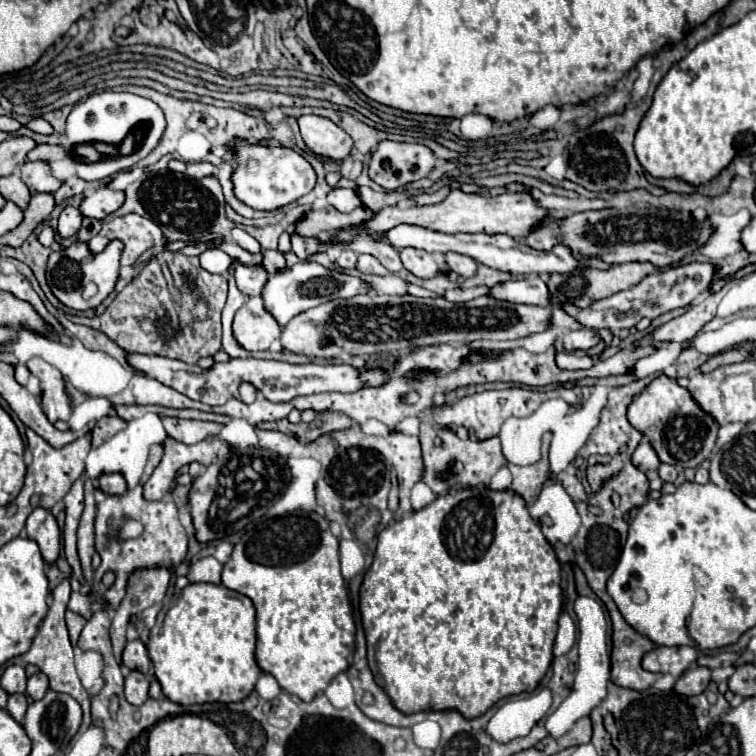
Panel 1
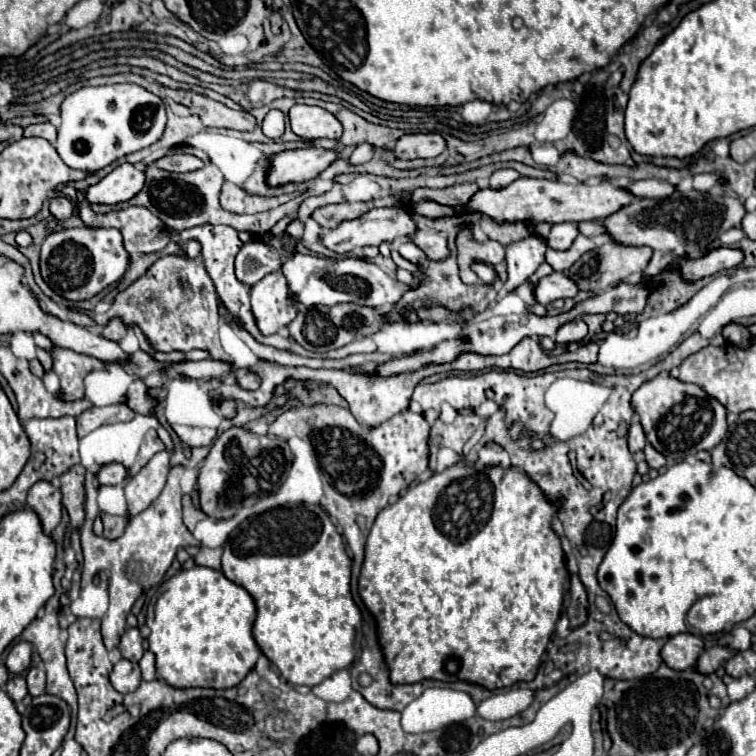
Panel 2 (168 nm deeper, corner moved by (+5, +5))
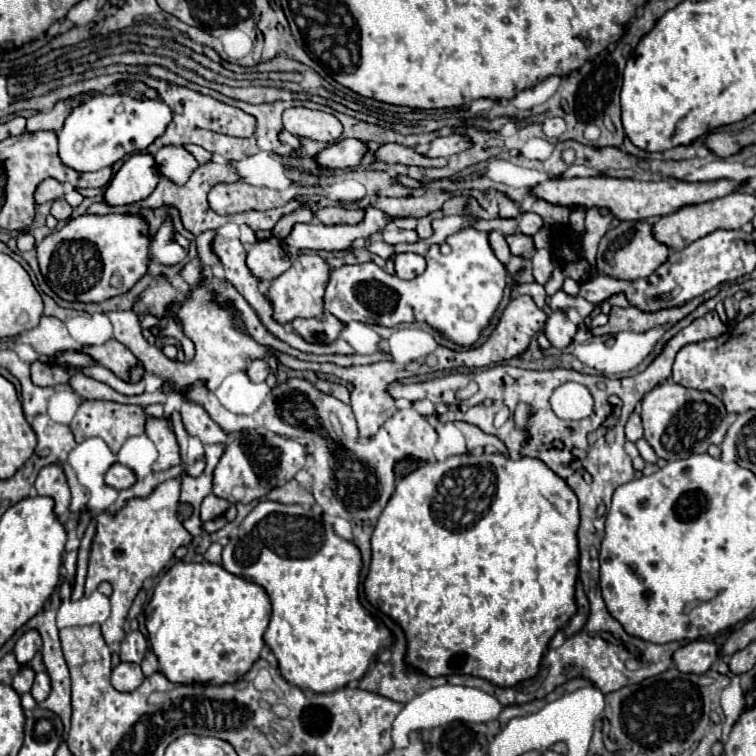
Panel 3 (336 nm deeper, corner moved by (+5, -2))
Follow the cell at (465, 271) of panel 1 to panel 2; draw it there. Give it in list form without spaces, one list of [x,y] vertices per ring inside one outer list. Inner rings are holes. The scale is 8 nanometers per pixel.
[[[424,226],[418,228],[416,234],[412,234],[412,238],[408,238],[408,240],[412,240],[418,248],[422,248],[430,260],[442,260],[448,256],[444,236],[440,236],[436,232],[428,232]]]

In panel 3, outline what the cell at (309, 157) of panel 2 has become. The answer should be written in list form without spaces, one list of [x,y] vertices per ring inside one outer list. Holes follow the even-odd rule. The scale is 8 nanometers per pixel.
[[[342,139],[322,149],[316,155],[316,163],[320,169],[348,169],[356,167],[366,153],[366,143],[358,139]]]

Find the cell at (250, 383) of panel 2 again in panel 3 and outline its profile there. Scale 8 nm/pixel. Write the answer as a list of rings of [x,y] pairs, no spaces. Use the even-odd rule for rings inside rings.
[[[252,361],[246,369],[246,375],[250,377],[252,383],[262,383],[270,375],[270,367],[266,361]]]

